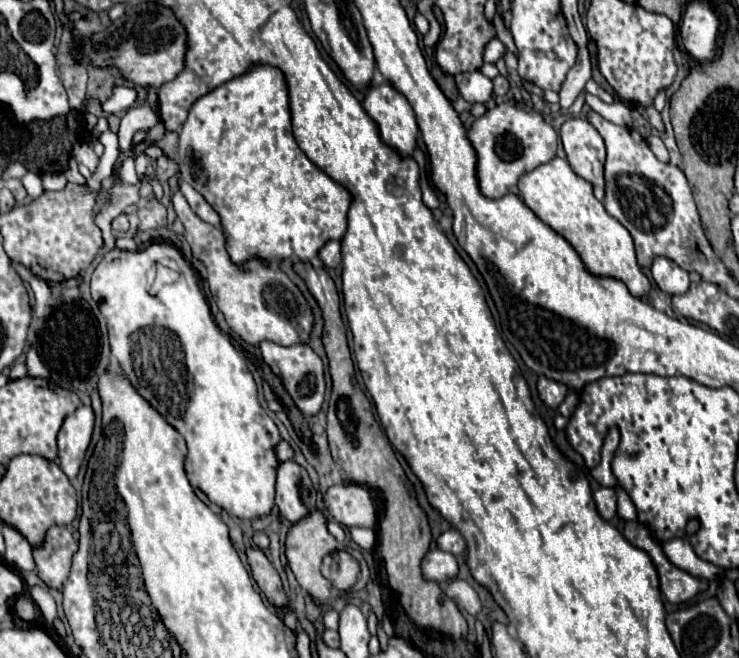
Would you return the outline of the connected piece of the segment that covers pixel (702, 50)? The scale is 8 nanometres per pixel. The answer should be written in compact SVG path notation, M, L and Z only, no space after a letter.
M692 1L682 19L682 37L686 51L698 61L708 61L716 53L718 17L704 1Z

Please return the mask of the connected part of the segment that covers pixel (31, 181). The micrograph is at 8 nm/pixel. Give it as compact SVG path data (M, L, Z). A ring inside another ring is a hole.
M26 173L26 175L22 177L22 183L24 183L24 187L26 187L26 191L28 191L30 199L34 199L34 197L40 197L40 195L44 193L42 179L40 179L40 177L36 177L34 173Z

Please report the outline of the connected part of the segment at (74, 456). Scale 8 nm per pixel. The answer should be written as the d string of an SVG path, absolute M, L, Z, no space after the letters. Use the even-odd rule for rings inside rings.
M82 405L64 419L58 431L58 459L68 479L74 479L78 475L80 463L90 445L92 427L94 427L92 407Z

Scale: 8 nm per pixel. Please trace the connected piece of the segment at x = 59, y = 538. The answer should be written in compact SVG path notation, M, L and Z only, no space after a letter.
M50 527L42 547L34 547L34 561L40 579L54 589L60 589L68 579L72 557L78 551L78 541L66 527Z

